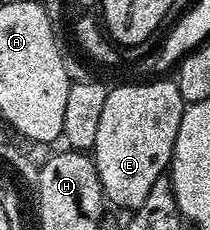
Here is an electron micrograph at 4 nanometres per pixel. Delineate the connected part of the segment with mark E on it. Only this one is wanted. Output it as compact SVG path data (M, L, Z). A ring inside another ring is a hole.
M148 78L145 84L120 84L109 87L108 97L102 105L102 118L98 121L98 134L91 149L96 162L96 173L104 188L104 195L120 208L134 210L150 194L154 182L169 171L176 151L178 130L184 122L186 105L175 79Z

